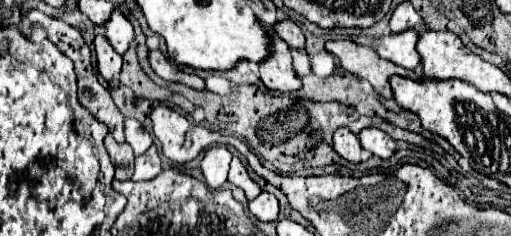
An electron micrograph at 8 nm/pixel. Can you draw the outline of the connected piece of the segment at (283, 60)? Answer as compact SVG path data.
M267 27L267 31L271 31L271 37L275 37L275 57L271 57L271 61L263 61L263 65L259 65L261 71L261 81L265 83L267 89L273 91L297 91L301 89L301 79L293 69L293 57L291 57L291 49L289 45L279 39L279 35L275 35L275 31L271 27Z

